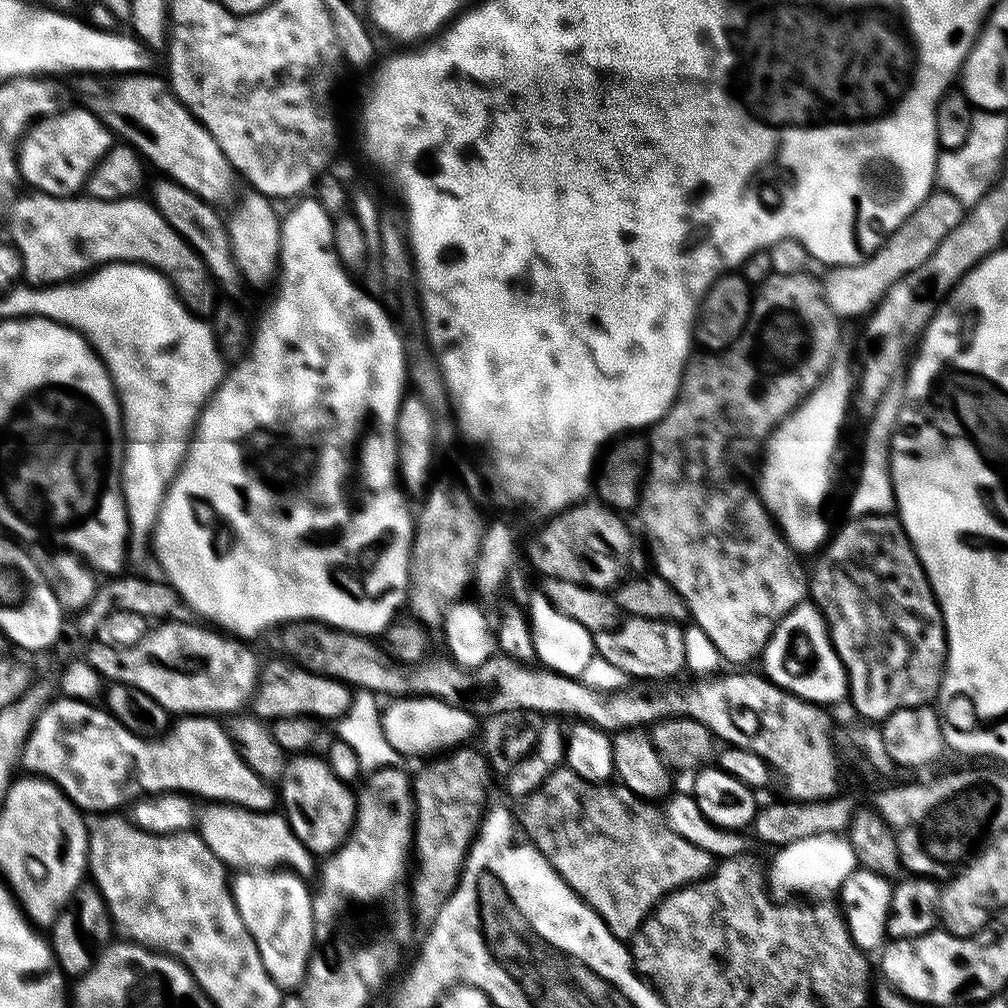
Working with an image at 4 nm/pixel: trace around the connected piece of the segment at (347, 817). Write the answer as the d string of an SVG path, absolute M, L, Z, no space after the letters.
M298 754L289 759L280 781L282 787L283 811L292 832L308 851L324 858L336 852L348 839L356 819L357 797L344 788L332 774L329 766L310 754Z

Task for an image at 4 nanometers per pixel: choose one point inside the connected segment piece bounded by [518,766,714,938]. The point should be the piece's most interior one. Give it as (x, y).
(616, 852)

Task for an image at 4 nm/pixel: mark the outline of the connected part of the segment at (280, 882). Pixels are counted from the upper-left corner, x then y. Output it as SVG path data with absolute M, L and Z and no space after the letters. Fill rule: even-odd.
M257 869L249 874L244 901L246 928L262 954L263 966L272 984L283 990L299 987L316 942L311 893L307 892L301 877L286 870Z

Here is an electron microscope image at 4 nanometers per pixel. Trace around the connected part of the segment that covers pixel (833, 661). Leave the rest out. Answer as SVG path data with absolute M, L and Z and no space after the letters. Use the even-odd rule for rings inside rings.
M797 606L786 616L781 616L773 627L772 636L760 655L763 675L773 684L811 704L829 706L839 700L847 701L850 696L848 671L844 669L839 654L831 650L820 653L816 647L829 639L828 625L815 607ZM808 657L808 659L806 659Z

